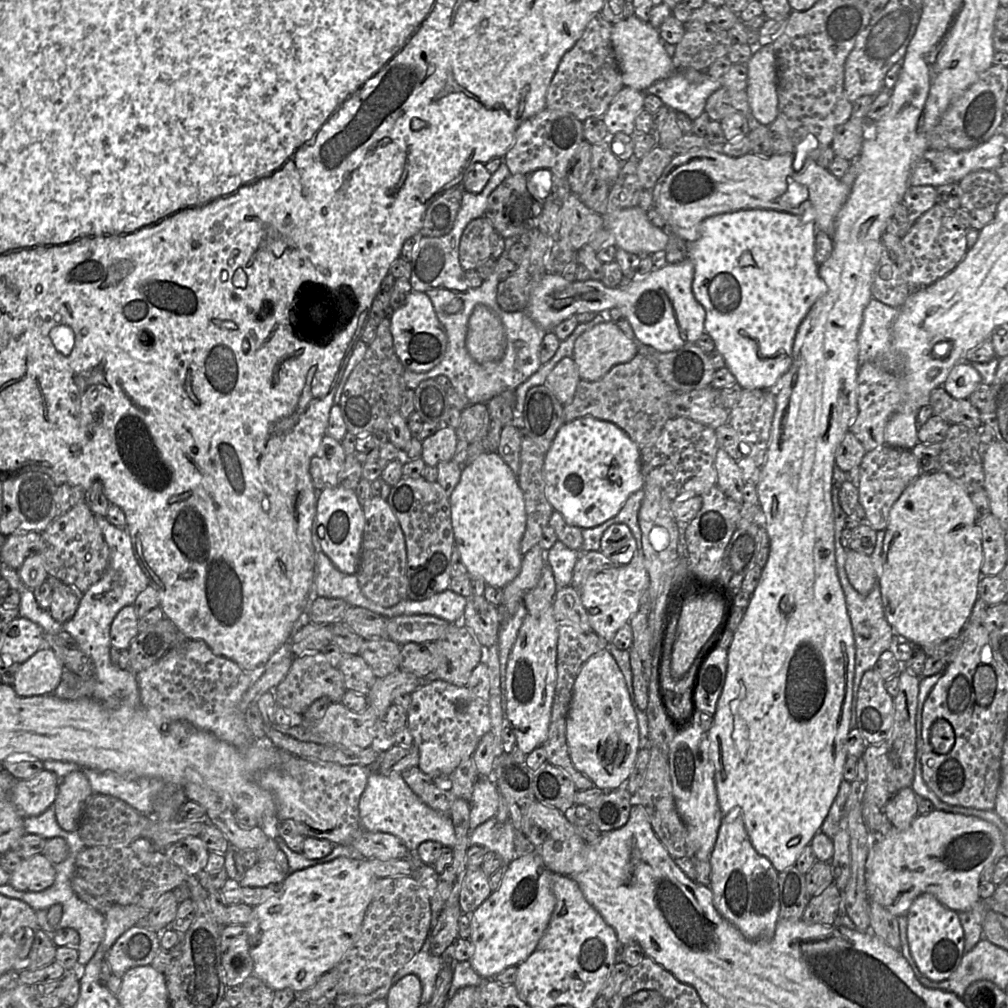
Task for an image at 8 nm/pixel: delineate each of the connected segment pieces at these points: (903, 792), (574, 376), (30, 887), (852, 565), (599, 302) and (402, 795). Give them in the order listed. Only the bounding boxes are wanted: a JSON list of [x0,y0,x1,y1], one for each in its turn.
[[883,787,918,828],[545,357,580,406],[9,854,55,891],[845,548,876,595],[525,258,706,353],[359,771,455,852]]

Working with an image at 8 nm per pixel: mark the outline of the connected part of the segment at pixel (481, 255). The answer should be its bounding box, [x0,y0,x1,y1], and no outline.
[459,216,500,271]

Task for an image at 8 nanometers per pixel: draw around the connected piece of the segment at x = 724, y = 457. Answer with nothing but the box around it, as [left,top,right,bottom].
[715,447,744,503]

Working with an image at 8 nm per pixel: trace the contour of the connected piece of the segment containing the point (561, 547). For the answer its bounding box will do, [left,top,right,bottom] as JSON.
[545,540,579,589]

